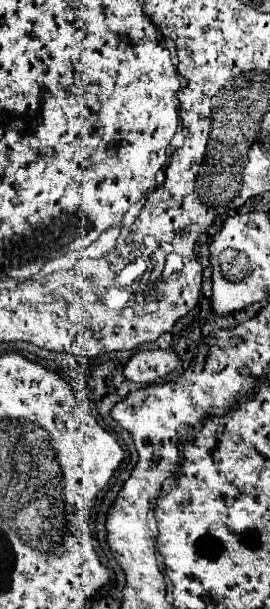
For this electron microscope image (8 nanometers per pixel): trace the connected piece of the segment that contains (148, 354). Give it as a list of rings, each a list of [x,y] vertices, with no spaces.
[[[141,351],[129,359],[129,363],[123,367],[123,373],[127,379],[135,383],[153,383],[159,379],[165,379],[171,371],[179,367],[179,359],[175,351]]]

